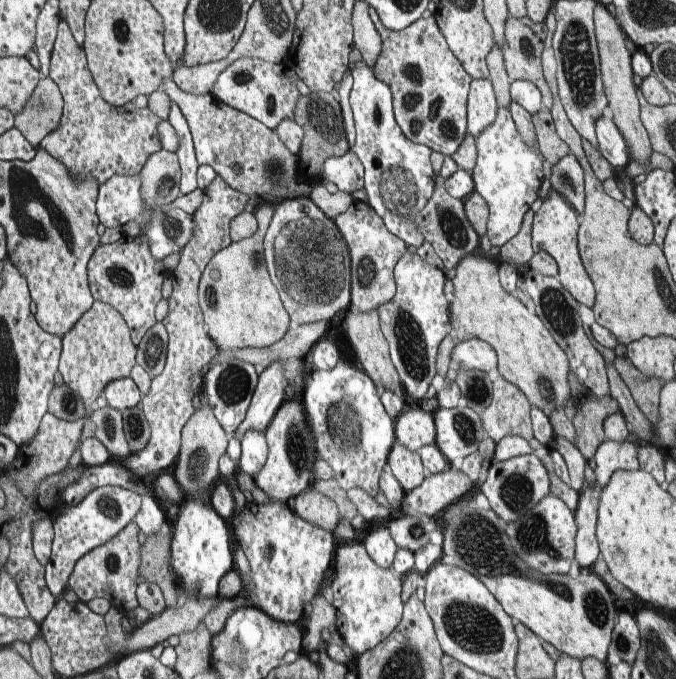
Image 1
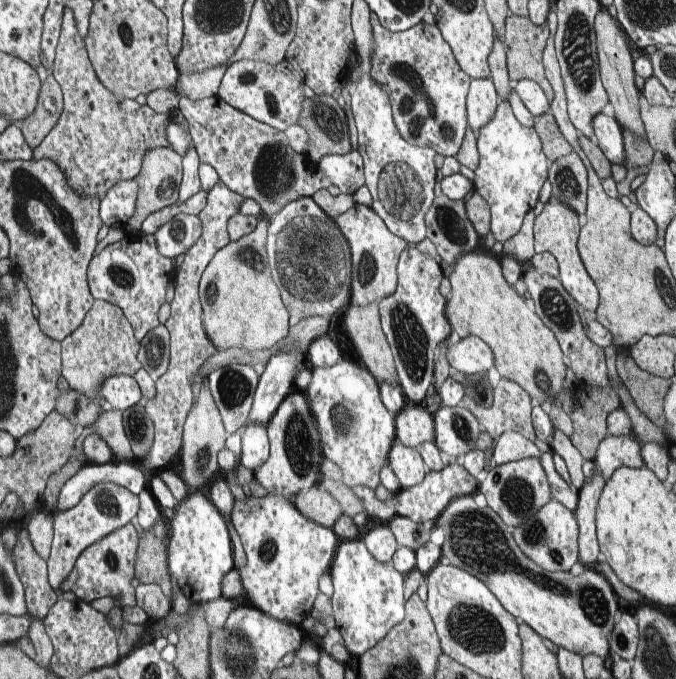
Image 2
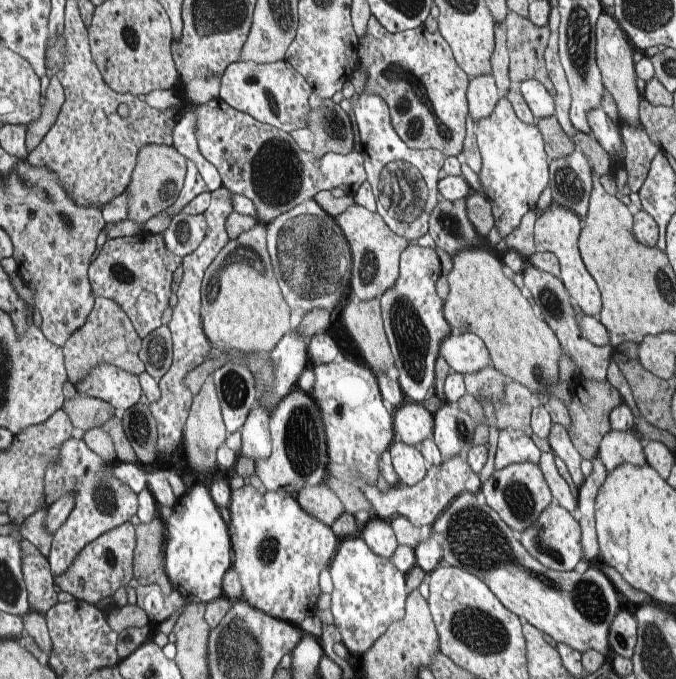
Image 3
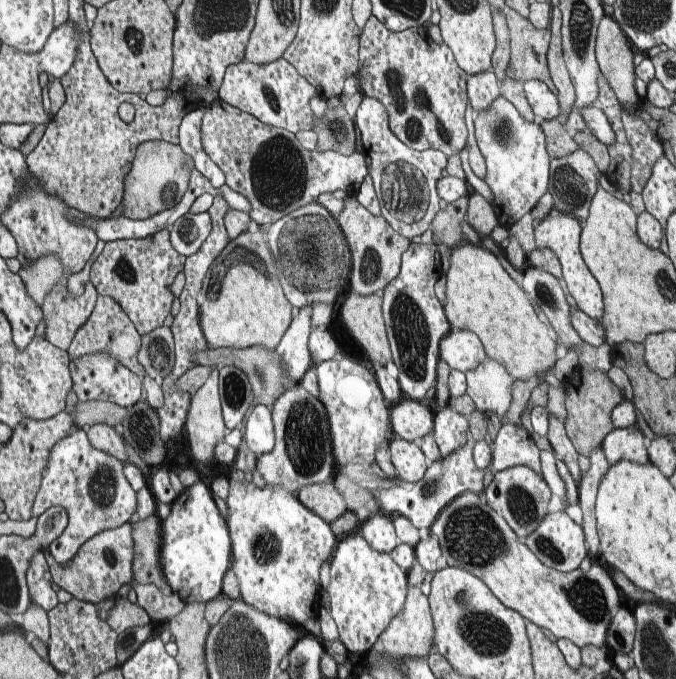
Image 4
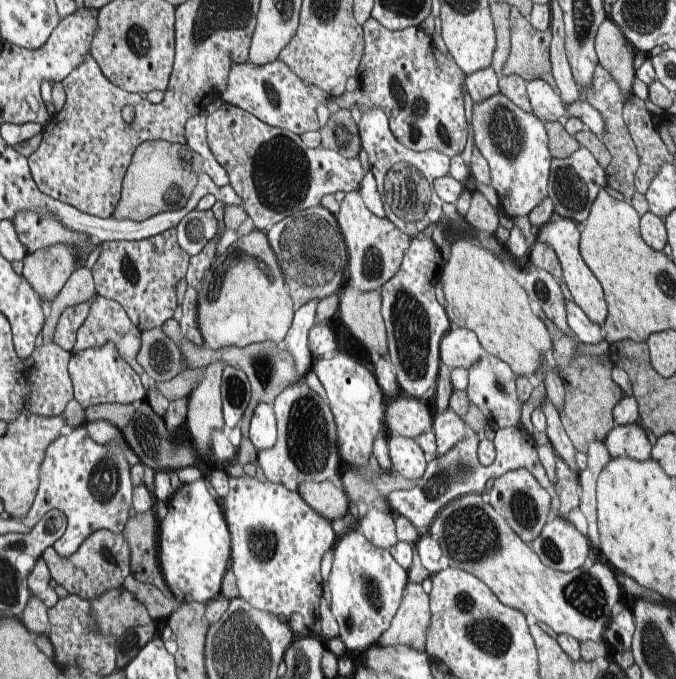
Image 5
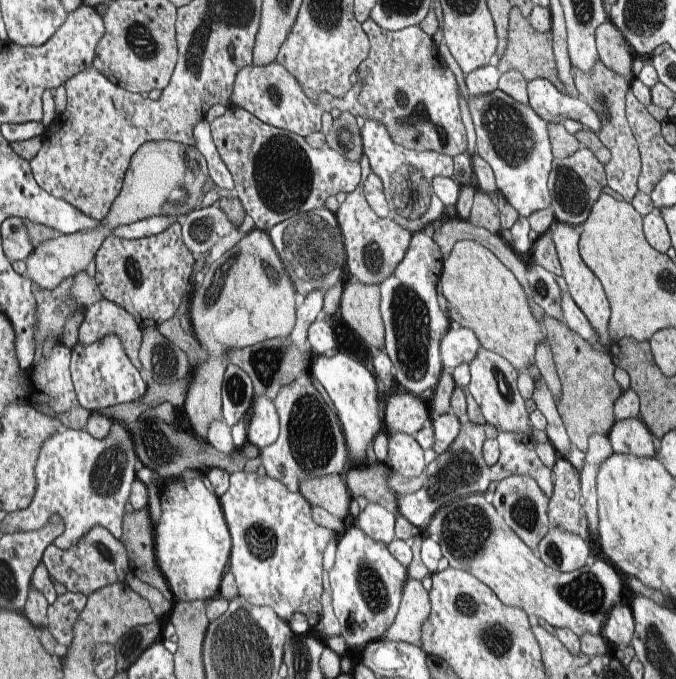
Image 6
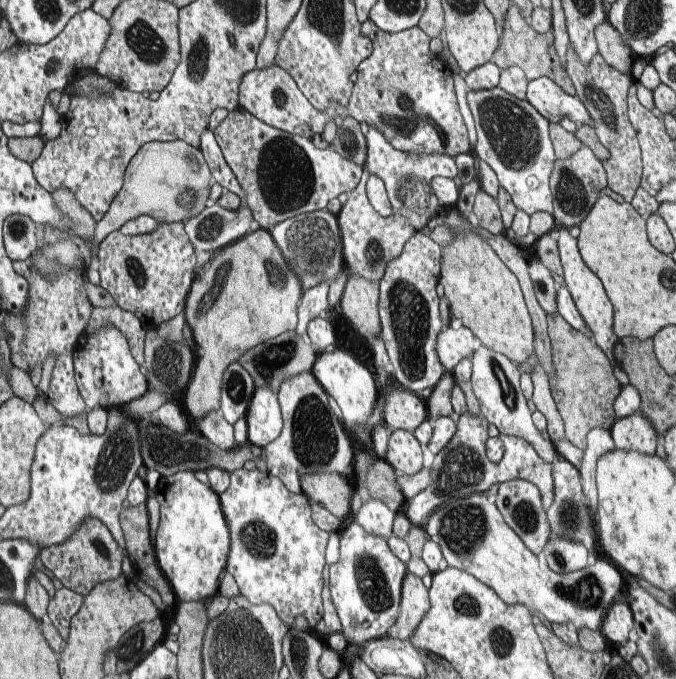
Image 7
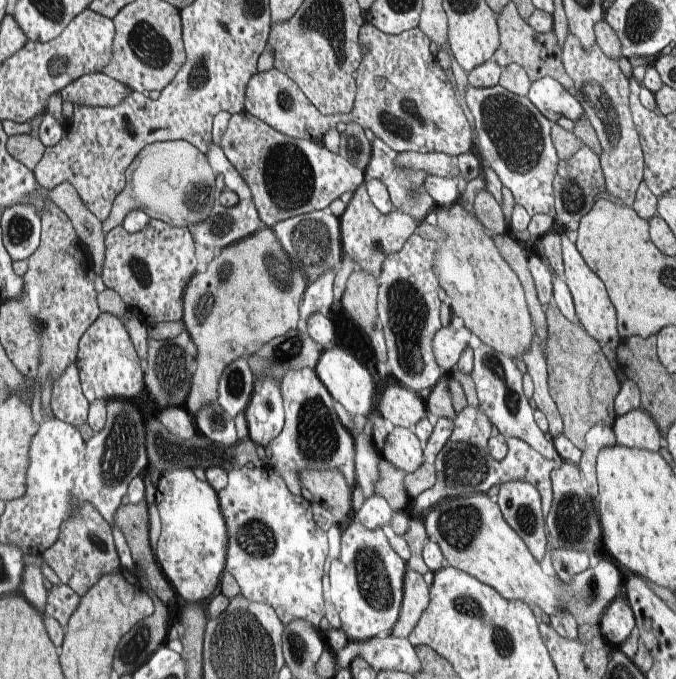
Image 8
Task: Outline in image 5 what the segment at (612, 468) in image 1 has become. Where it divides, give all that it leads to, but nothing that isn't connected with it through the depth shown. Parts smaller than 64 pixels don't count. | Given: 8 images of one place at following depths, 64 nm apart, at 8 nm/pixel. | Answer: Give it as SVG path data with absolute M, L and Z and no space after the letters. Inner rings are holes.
M640 422L615 425L605 436L604 444L611 458L626 456L640 462L651 459L653 446Z

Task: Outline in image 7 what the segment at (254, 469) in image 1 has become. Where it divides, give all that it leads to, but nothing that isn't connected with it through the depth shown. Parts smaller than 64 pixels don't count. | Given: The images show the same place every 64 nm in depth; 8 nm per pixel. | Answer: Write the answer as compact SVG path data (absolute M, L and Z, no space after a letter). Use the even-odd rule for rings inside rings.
M262 388L254 394L253 404L247 415L247 441L264 449L270 442L276 441L284 429L284 416L277 400L268 388Z

